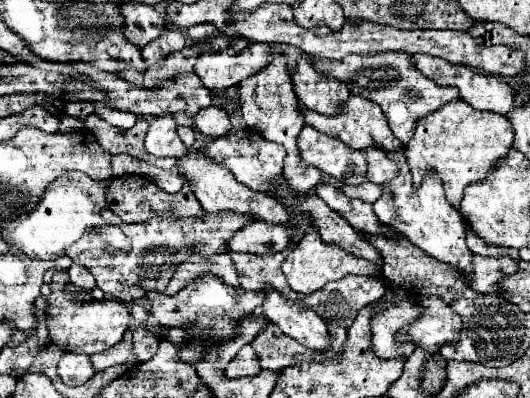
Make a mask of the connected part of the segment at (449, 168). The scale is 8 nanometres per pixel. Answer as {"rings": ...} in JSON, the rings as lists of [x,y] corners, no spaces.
{"rings":[[[456,100],[444,104],[418,122],[418,128],[404,152],[414,184],[418,186],[422,182],[422,174],[426,170],[436,170],[440,180],[444,182],[448,202],[458,208],[460,198],[464,196],[464,188],[468,184],[484,180],[484,176],[494,170],[496,162],[504,158],[506,152],[512,148],[512,140],[514,128],[506,116],[488,110],[476,110],[470,104],[464,104],[464,100]]]}

